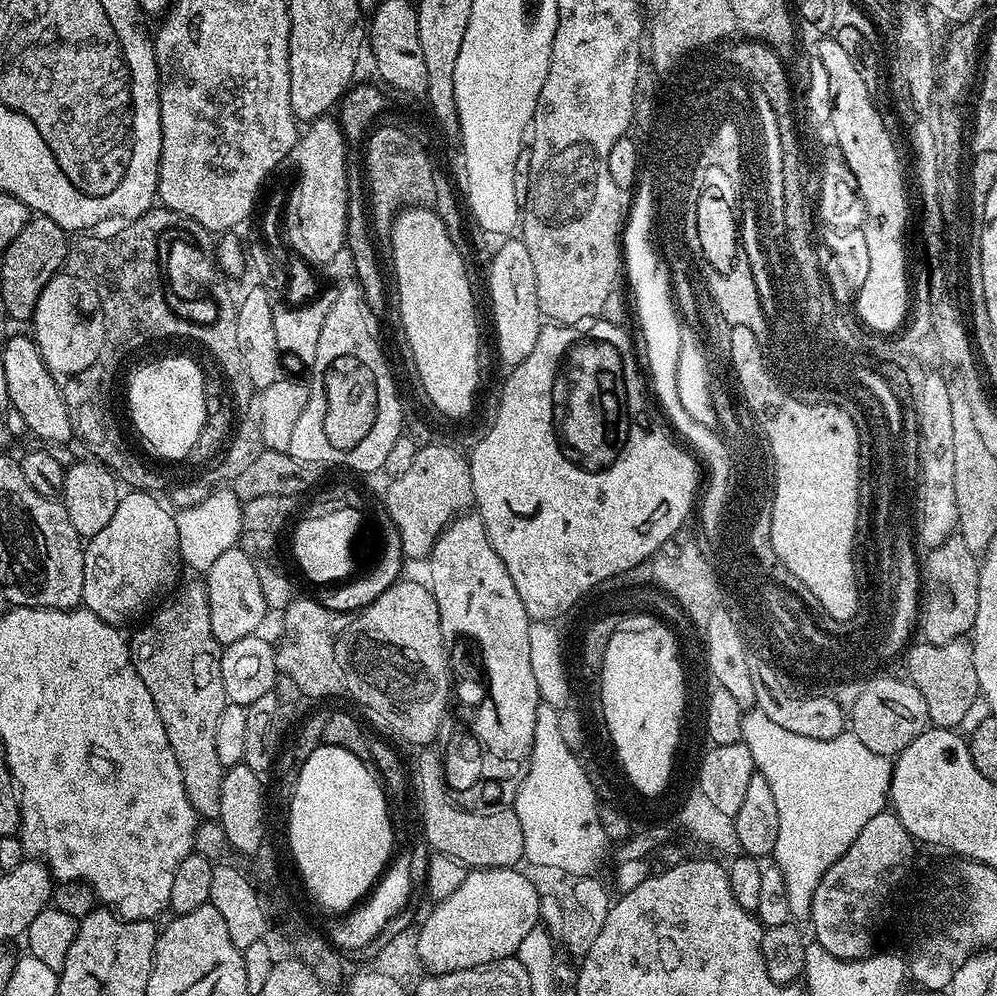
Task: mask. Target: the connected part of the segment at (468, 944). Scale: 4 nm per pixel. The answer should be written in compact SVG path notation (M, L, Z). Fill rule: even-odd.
M478 868L469 871L468 876L450 894L450 898L439 901L436 909L419 925L418 954L421 965L429 973L453 972L482 966L486 962L501 960L507 956L516 956L522 946L522 938L537 927L540 920L538 890L527 880L523 871L511 868Z

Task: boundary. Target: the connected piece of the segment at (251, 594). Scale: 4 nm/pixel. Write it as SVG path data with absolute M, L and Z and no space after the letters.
M243 547L226 550L206 573L208 605L210 606L210 630L220 645L238 642L238 638L255 636L259 623L270 612L266 598L262 598L262 586L256 573L257 561Z

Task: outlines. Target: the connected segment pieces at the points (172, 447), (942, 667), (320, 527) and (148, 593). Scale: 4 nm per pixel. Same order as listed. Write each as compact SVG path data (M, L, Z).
M152 360L139 365L132 380L132 413L134 426L139 426L142 438L150 442L152 452L160 456L180 456L186 458L198 442L199 433L210 411L208 400L204 397L204 372L190 360Z
M964 638L951 640L945 644L919 643L911 645L913 653L910 663L910 678L913 686L919 689L922 698L926 698L929 721L938 728L959 729L966 715L966 710L973 705L976 699L981 697L978 686L978 670L974 670L974 650L971 643Z
M334 506L321 516L308 516L292 532L292 556L298 567L304 571L308 580L316 584L332 586L343 582L353 575L352 543L356 540L356 531L360 528L361 510Z
M127 491L101 533L89 537L83 560L83 605L107 624L117 626L144 611L152 602L168 593L182 569L175 515L156 500L153 493Z

